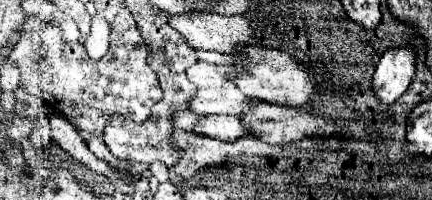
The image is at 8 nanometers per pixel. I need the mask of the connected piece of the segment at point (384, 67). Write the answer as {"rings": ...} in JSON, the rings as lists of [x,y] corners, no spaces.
{"rings":[[[412,46],[394,48],[394,50],[384,52],[384,56],[378,62],[376,72],[372,76],[372,88],[380,102],[392,104],[406,92],[414,72],[416,72],[414,58],[416,58],[416,54],[414,54]]]}

